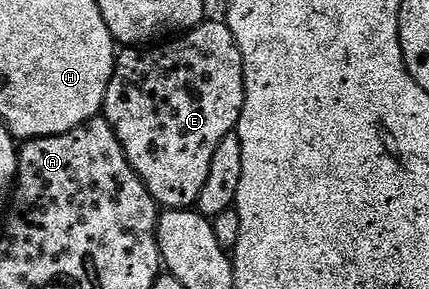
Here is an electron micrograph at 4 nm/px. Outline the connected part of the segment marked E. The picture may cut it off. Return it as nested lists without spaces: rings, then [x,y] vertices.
[[[213,18],[198,24],[189,29],[185,34],[177,38],[167,39],[165,42],[155,43],[153,46],[126,46],[117,53],[114,62],[114,73],[112,82],[108,86],[108,94],[104,105],[104,119],[110,123],[132,170],[144,182],[144,186],[152,194],[152,198],[163,209],[173,210],[176,208],[193,209],[200,198],[200,190],[204,190],[204,182],[208,179],[208,170],[212,166],[212,154],[216,154],[216,146],[224,142],[224,138],[229,132],[235,131],[238,127],[238,119],[246,105],[246,79],[244,78],[244,66],[242,65],[242,55],[238,49],[236,38],[232,30],[225,24],[218,24]]]

